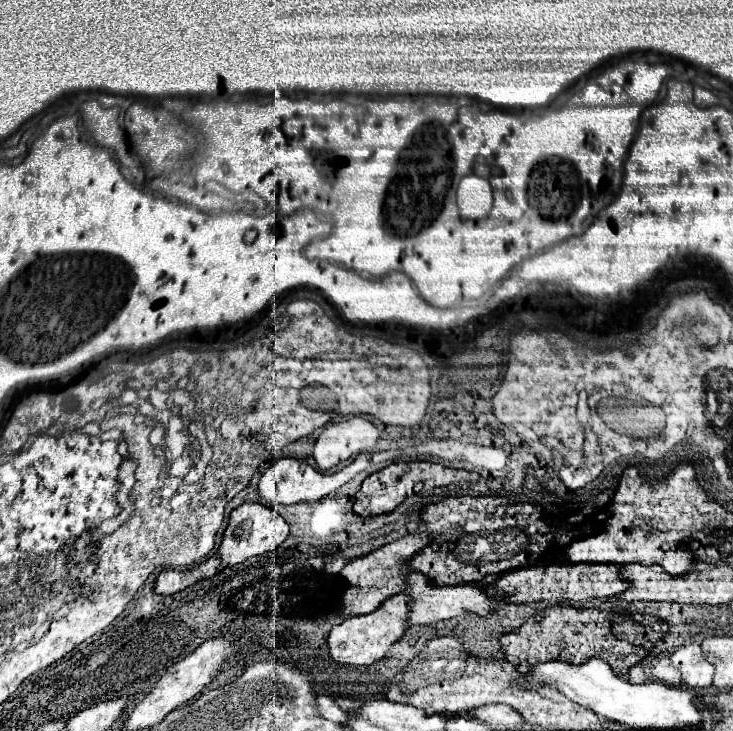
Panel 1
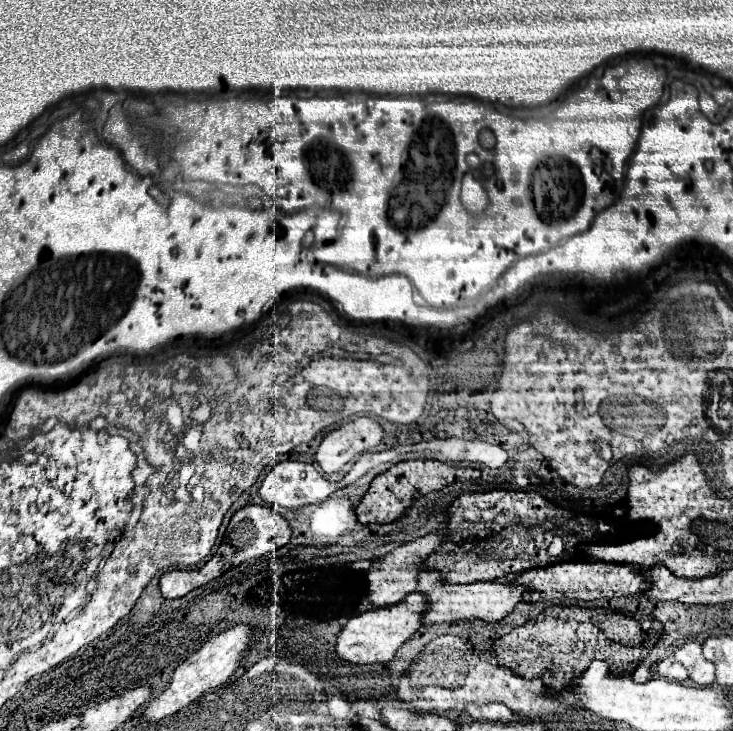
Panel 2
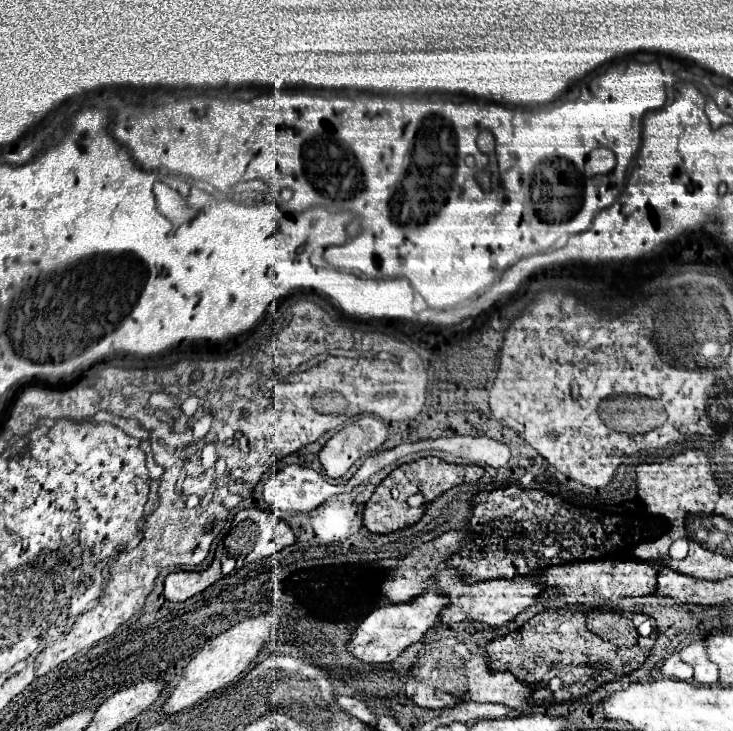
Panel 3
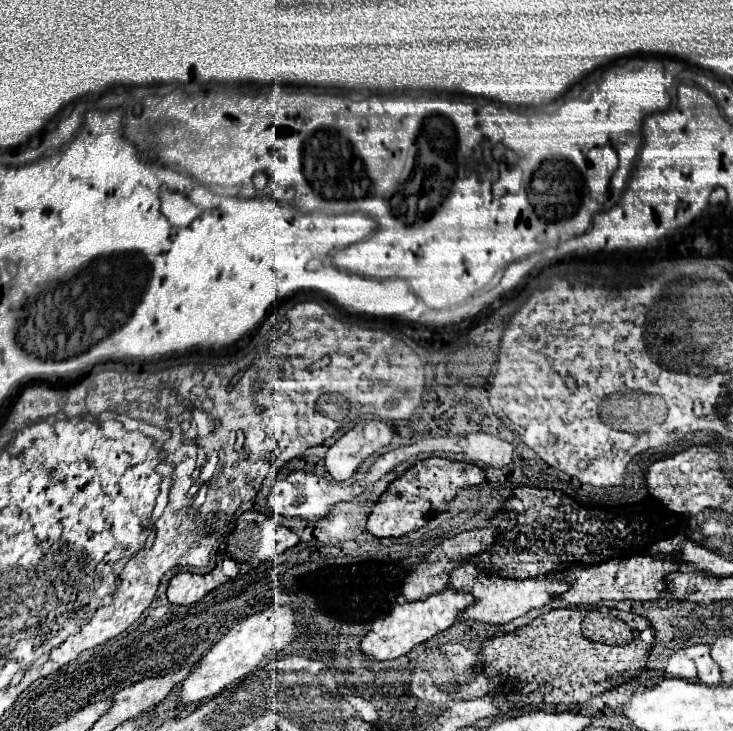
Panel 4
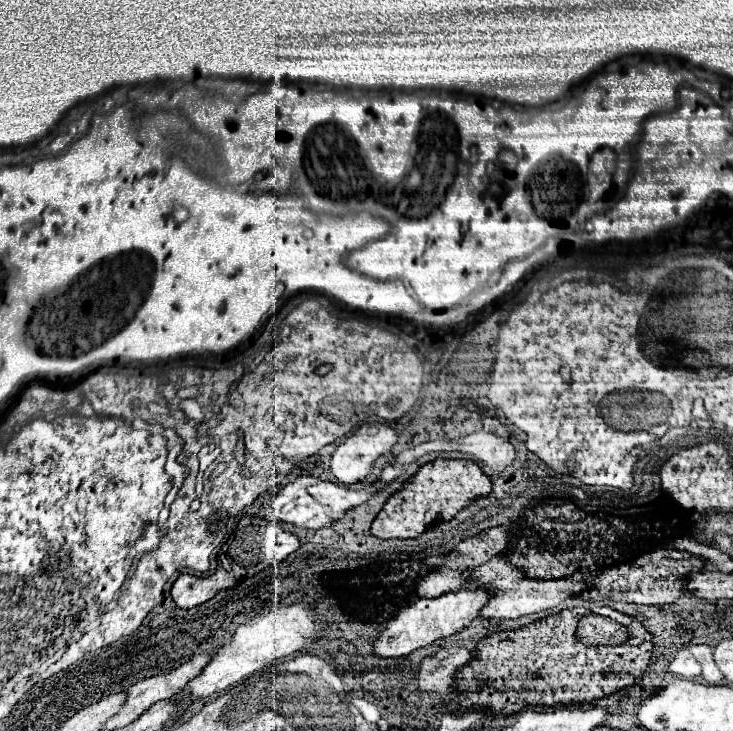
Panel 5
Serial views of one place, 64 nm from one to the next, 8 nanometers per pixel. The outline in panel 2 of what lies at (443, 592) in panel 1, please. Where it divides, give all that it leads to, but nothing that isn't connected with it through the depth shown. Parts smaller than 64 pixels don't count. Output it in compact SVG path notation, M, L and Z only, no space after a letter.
M422 570L418 572L418 592L426 596L426 610L422 616L424 624L440 624L440 622L454 622L454 620L468 620L480 618L486 622L498 622L506 614L514 610L514 606L522 600L524 588L510 586L510 584L496 584L496 582L474 582L474 584L458 584L448 586L442 582L438 572Z

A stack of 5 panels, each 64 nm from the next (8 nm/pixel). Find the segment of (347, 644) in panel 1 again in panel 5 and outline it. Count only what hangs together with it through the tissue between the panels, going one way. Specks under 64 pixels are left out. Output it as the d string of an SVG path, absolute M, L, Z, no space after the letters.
M462 588L458 592L446 592L438 598L420 598L414 604L400 608L398 614L384 624L384 630L378 634L378 638L372 642L374 654L380 658L398 658L408 656L412 650L432 644L434 640L446 638L464 626L468 626L480 612L480 608L488 600L488 590L484 588Z

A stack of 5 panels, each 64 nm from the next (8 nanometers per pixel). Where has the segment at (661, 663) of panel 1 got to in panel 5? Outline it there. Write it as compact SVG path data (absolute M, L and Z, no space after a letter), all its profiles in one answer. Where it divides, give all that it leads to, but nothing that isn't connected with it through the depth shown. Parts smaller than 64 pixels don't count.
M688 650L678 652L676 658L670 662L668 670L672 674L676 674L680 678L688 678L688 680L696 680L700 676L700 666L696 664L696 658Z

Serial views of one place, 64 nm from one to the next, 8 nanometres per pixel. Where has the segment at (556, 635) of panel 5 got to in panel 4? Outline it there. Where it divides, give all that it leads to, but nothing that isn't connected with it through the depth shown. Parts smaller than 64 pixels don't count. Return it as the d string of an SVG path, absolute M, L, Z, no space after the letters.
M558 608L550 610L530 624L518 628L512 634L500 634L492 636L482 644L482 662L484 670L476 668L476 672L484 672L486 676L506 676L514 684L514 692L508 696L508 702L516 708L522 706L538 706L542 702L546 704L582 704L602 692L606 692L612 684L630 680L644 670L648 656L650 656L650 646L646 646L642 640L636 640L634 644L628 644L628 648L614 648L614 644L600 644L598 640L592 640L592 636L584 636L584 616L582 610L572 610L572 608Z

